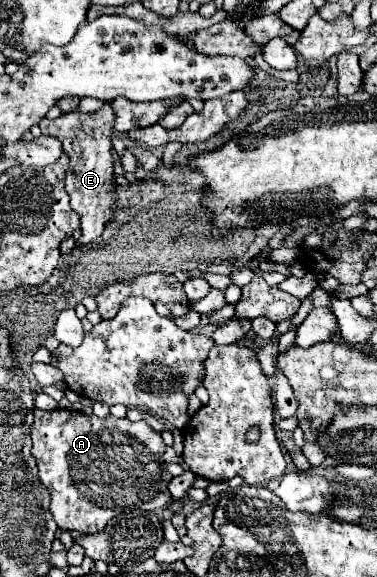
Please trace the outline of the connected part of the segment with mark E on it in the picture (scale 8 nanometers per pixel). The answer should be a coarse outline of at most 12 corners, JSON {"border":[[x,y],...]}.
{"border":[[114,109],[42,119],[70,157],[76,247],[114,217]]}

